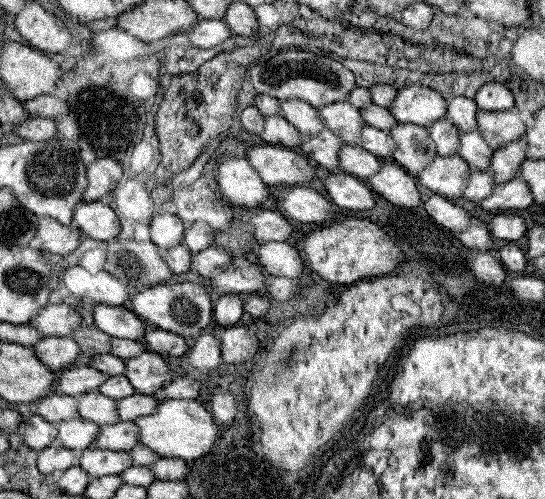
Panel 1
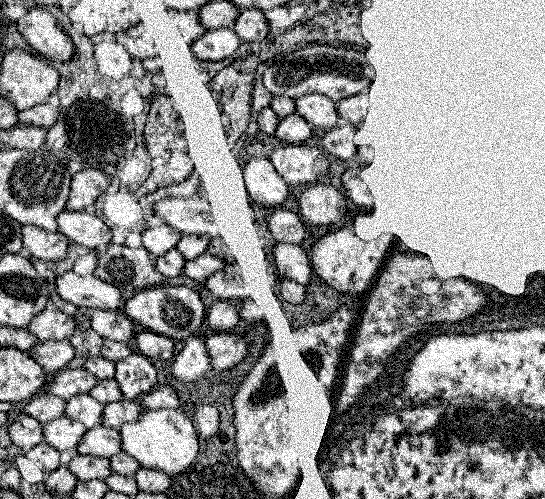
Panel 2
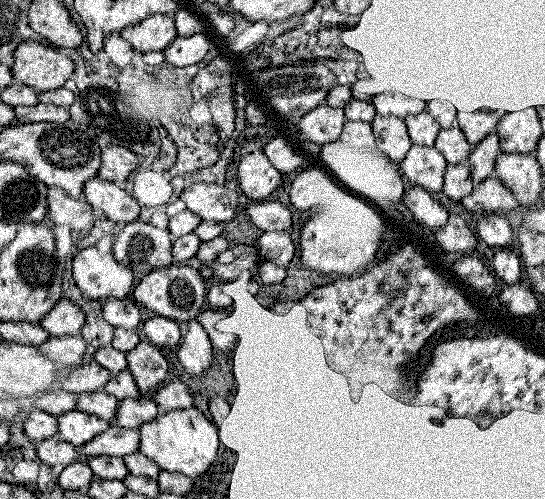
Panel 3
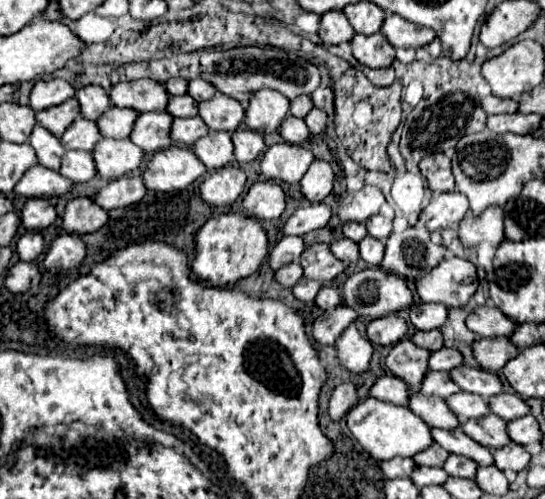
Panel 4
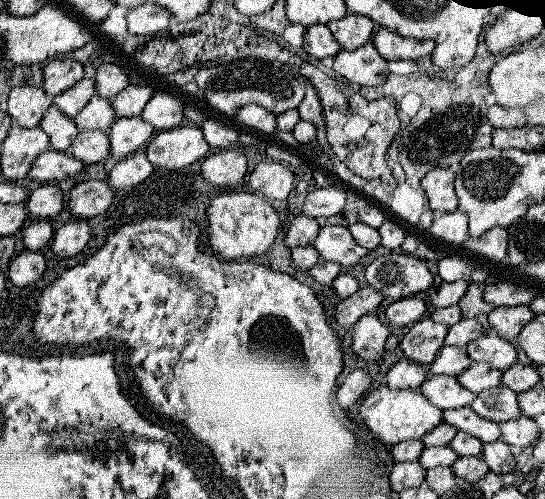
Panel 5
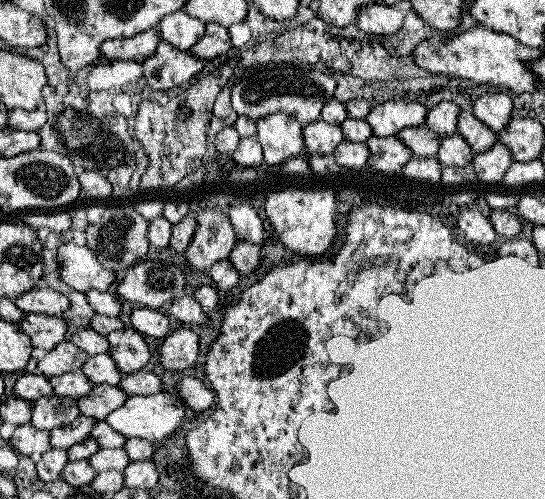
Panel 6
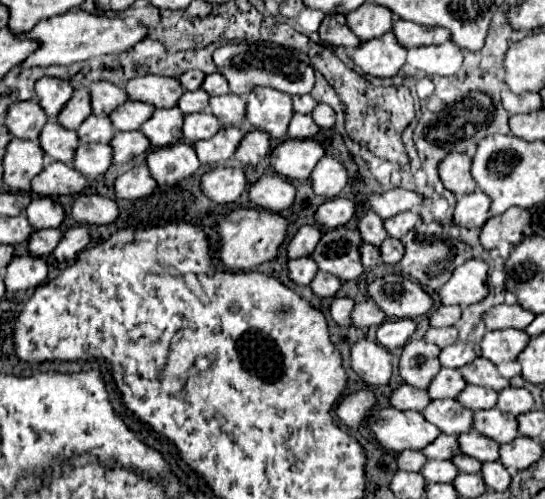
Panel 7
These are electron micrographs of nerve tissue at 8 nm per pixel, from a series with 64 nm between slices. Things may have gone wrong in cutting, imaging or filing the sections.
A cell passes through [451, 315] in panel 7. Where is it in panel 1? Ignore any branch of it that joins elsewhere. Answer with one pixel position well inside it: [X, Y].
[118, 321]

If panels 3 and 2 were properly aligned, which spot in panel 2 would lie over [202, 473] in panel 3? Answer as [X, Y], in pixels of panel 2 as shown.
[176, 469]

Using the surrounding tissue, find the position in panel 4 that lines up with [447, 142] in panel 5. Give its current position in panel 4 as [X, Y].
[447, 127]

